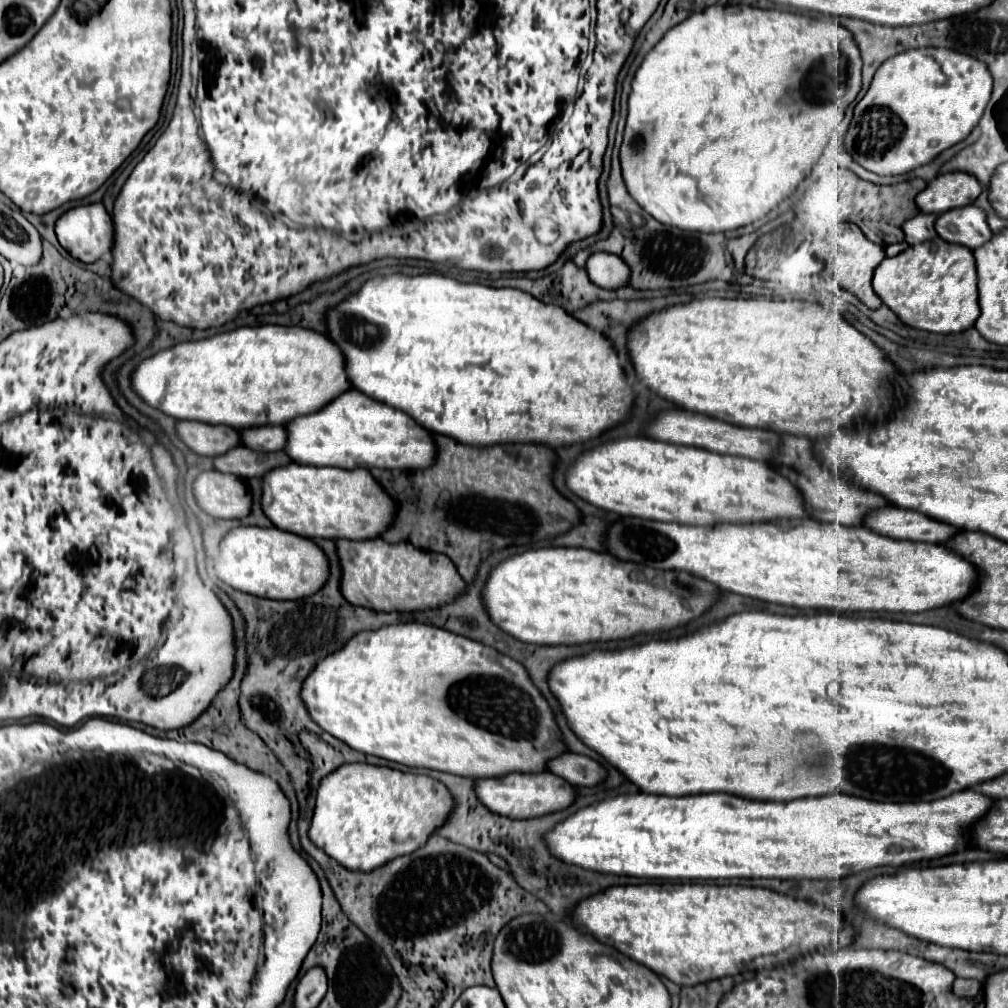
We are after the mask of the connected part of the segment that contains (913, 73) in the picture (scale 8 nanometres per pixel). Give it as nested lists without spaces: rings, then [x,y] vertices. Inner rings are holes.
[[[917,48],[883,62],[863,100],[853,110],[845,148],[857,164],[875,174],[905,174],[919,168],[943,150],[965,140],[977,126],[993,90],[993,78],[985,62],[949,48]]]

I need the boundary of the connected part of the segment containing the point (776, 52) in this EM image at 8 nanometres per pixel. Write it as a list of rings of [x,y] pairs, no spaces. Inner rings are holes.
[[[709,6],[703,12],[691,14],[681,24],[673,26],[673,30],[669,30],[661,38],[661,42],[645,56],[643,64],[639,66],[639,70],[633,78],[625,138],[623,138],[621,154],[619,154],[627,190],[643,206],[643,210],[653,214],[653,218],[657,218],[659,222],[663,222],[667,226],[677,226],[677,228],[695,230],[695,232],[727,232],[727,230],[747,226],[747,224],[763,218],[779,202],[789,198],[795,192],[795,188],[799,186],[799,182],[805,180],[805,176],[811,172],[811,168],[819,160],[819,156],[823,154],[823,148],[829,142],[835,120],[843,120],[841,112],[845,112],[845,108],[855,100],[855,96],[861,90],[861,56],[859,56],[857,42],[853,40],[853,34],[847,28],[843,28],[841,24],[837,24],[837,26],[835,24],[837,22],[833,22],[833,20],[815,20],[809,16],[781,12],[781,10],[761,10],[761,8],[751,8],[751,6],[729,6],[729,8],[727,6]],[[829,56],[835,56],[833,58],[835,60],[833,88],[831,88],[831,80],[829,80],[829,88],[823,88],[823,90],[829,90],[829,94],[823,94],[823,96],[811,94],[813,108],[809,108],[811,114],[807,116],[807,104],[805,104],[807,88],[805,88],[805,92],[801,88],[803,64],[805,64],[805,74],[809,74],[813,64],[817,64]]]

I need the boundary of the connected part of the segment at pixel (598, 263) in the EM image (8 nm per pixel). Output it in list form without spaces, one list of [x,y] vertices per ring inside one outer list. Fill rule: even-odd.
[[[593,254],[587,262],[587,274],[593,284],[605,290],[619,290],[629,284],[629,266],[613,254]]]

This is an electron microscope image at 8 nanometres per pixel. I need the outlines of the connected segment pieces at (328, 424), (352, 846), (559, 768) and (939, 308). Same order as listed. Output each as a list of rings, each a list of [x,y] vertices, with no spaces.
[[[349,390],[335,398],[331,404],[321,408],[315,414],[307,414],[295,418],[287,426],[287,446],[285,452],[297,464],[313,464],[313,466],[337,466],[337,468],[387,468],[387,470],[423,470],[433,466],[437,460],[437,446],[429,430],[419,426],[411,416],[397,408],[389,408],[377,400],[371,400],[367,394],[359,394],[359,390]]]
[[[343,764],[321,780],[309,838],[331,858],[337,858],[337,862],[349,866],[349,870],[373,870],[373,866],[383,866],[397,856],[421,848],[429,840],[429,836],[447,822],[453,806],[455,798],[447,790],[447,786],[429,776],[409,774],[387,766]]]
[[[567,752],[549,762],[549,770],[573,786],[597,786],[607,778],[607,770],[589,756]]]
[[[941,238],[909,246],[893,258],[885,258],[875,270],[873,288],[883,304],[887,304],[905,324],[919,330],[955,334],[971,328],[980,315],[973,252]]]

